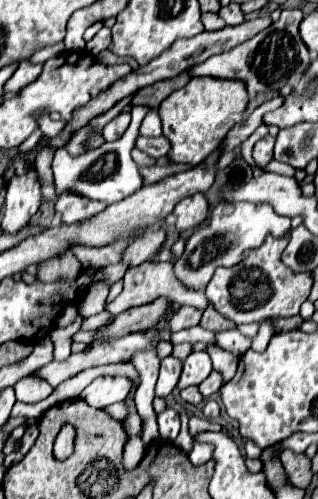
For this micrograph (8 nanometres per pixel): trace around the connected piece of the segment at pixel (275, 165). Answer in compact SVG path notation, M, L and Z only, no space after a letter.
M273 159L267 166L263 167L262 169L267 172L275 172L286 176L295 175L295 169L292 166L275 159Z

